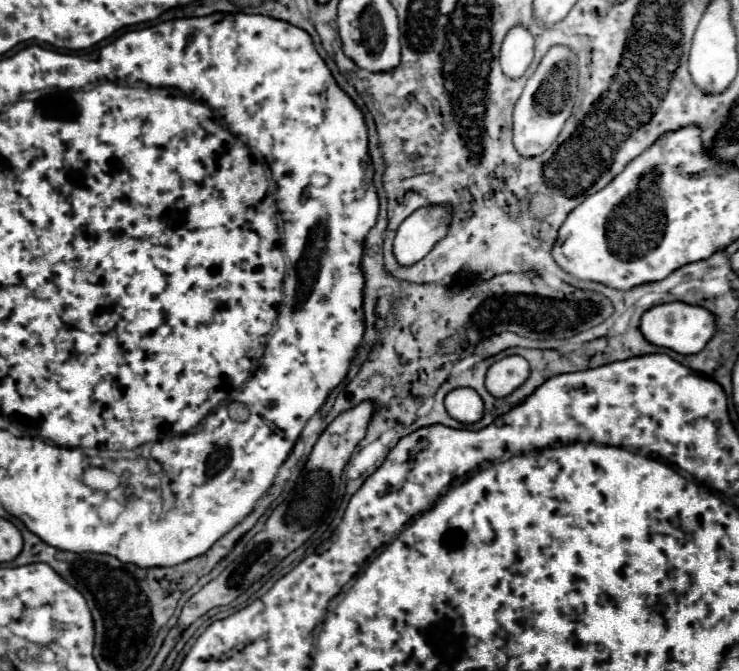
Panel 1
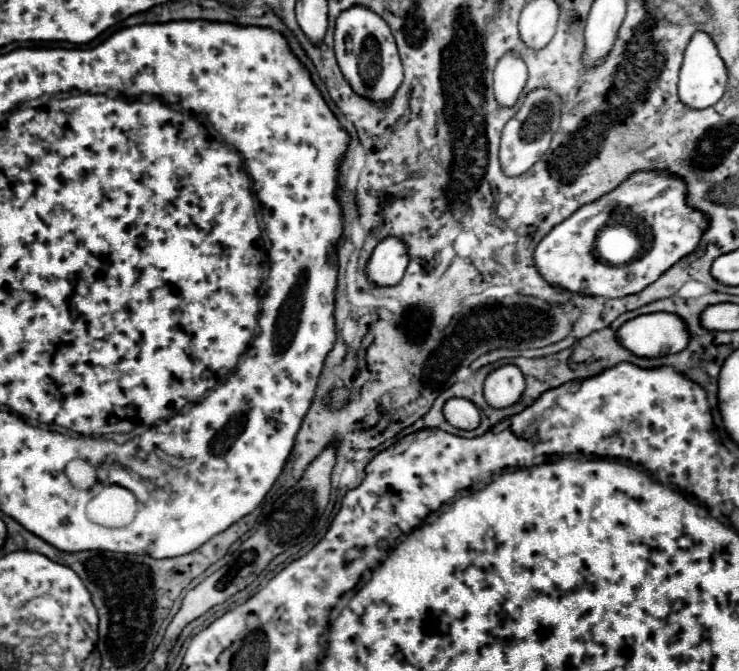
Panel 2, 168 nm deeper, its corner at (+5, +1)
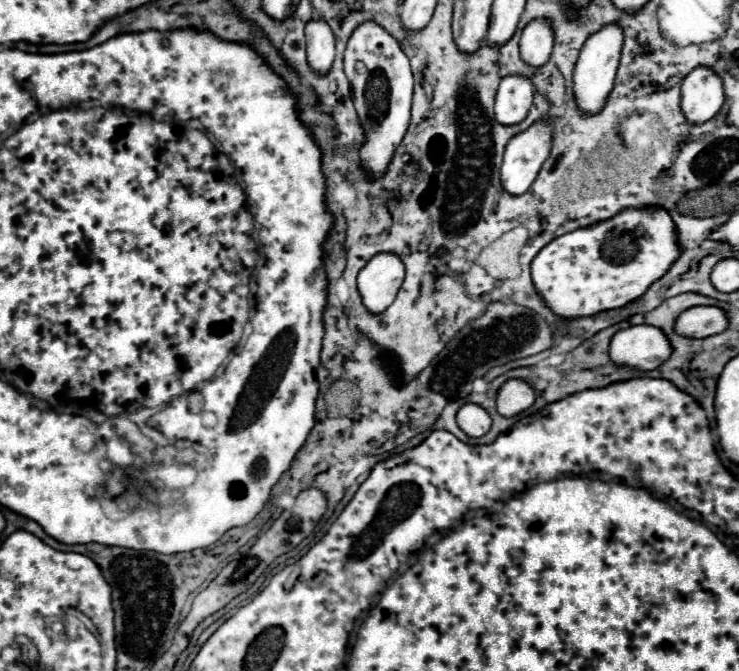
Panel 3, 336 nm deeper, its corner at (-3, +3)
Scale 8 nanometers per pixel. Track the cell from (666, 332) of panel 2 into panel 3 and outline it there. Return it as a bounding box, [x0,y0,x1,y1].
[609,324,669,372]

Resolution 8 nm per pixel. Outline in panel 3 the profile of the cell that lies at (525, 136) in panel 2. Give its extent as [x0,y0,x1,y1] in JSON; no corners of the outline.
[501,120,551,196]

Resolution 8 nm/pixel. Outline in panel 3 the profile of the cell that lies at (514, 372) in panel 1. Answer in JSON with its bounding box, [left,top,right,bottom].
[497,380,535,418]

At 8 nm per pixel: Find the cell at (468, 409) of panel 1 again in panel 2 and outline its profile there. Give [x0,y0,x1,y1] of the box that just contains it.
[443,398,479,430]

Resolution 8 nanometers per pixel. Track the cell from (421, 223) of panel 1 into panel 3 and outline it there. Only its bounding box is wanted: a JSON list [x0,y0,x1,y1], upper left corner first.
[357,256,405,316]

